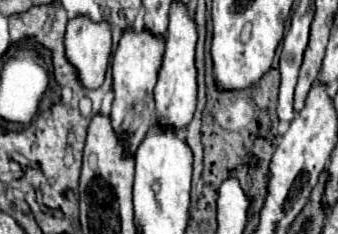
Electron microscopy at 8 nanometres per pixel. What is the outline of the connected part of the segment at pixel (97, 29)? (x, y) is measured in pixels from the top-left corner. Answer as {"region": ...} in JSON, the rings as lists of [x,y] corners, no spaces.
{"region":[[[90,16],[68,20],[66,58],[76,66],[80,82],[86,88],[98,88],[104,82],[108,58],[112,54],[112,28],[108,20],[94,22]]]}

